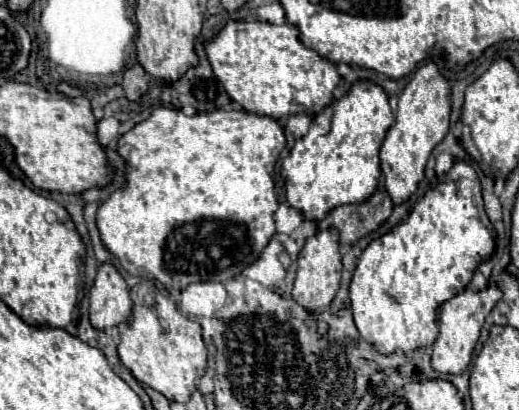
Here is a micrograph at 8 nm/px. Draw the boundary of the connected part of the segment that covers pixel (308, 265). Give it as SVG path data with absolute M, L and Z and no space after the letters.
M326 229L318 231L314 237L310 237L298 257L298 273L292 289L292 299L302 305L310 313L322 313L330 307L330 301L338 293L340 287L340 271L342 271L342 261L340 261L340 243L338 243L338 231L336 229Z

